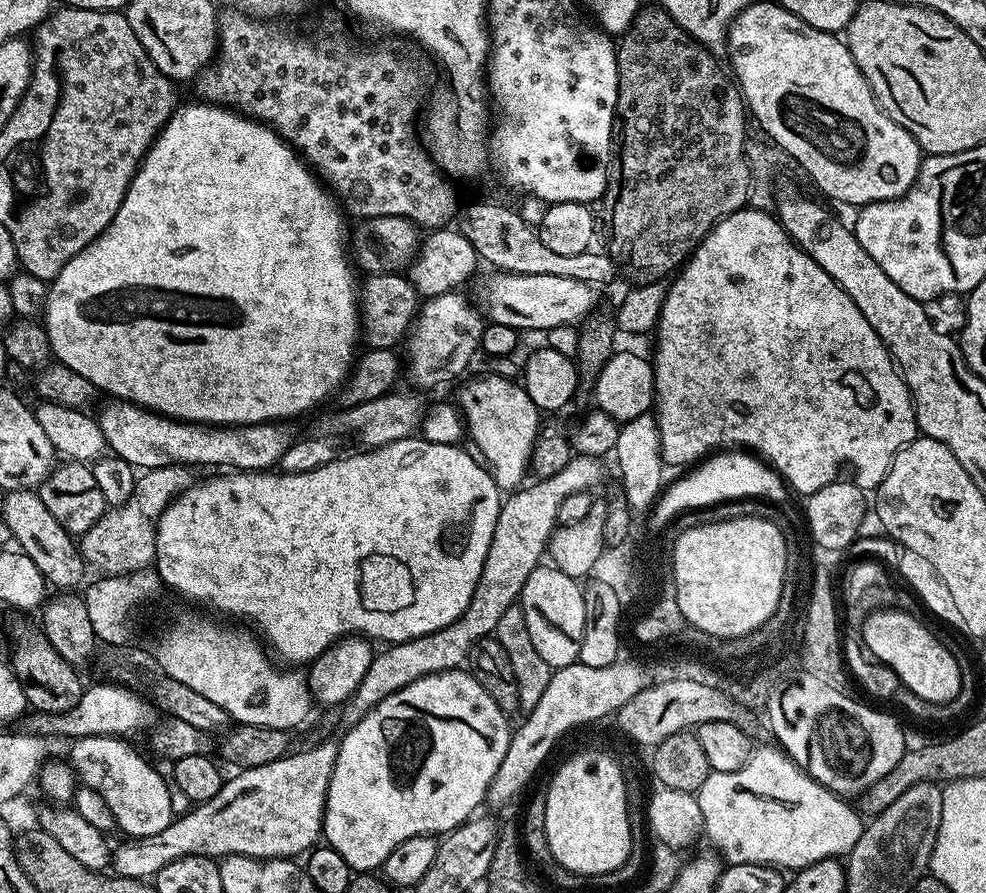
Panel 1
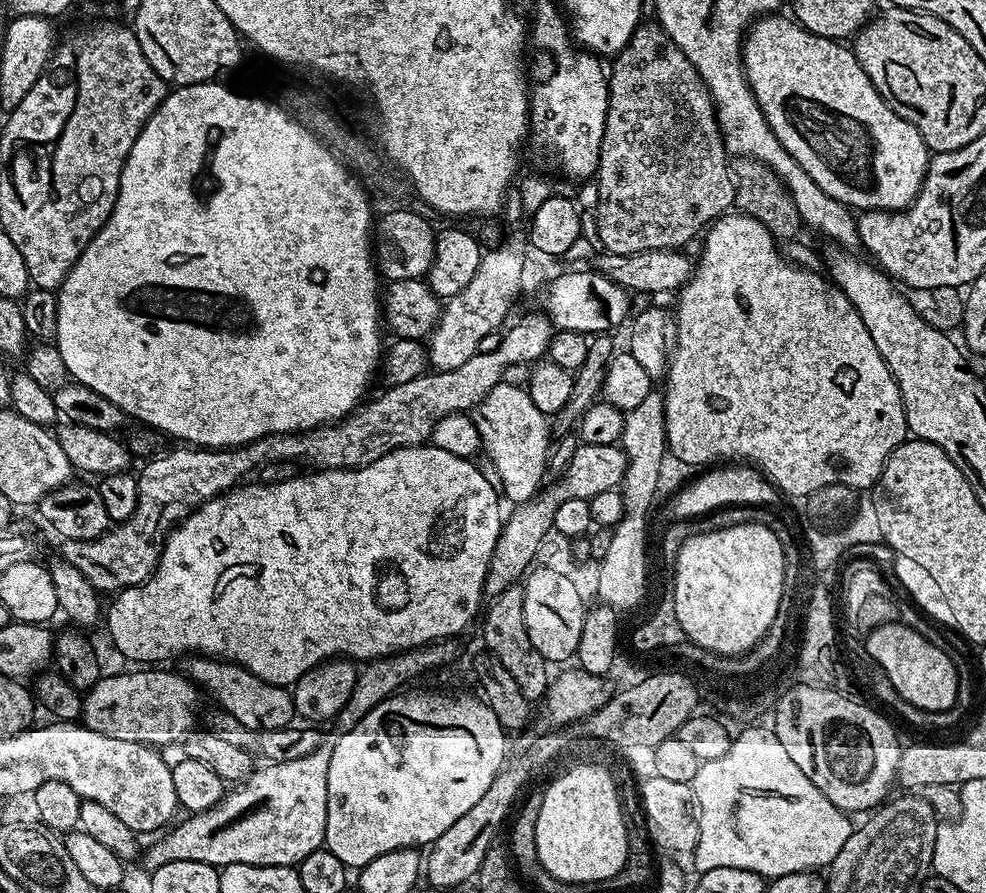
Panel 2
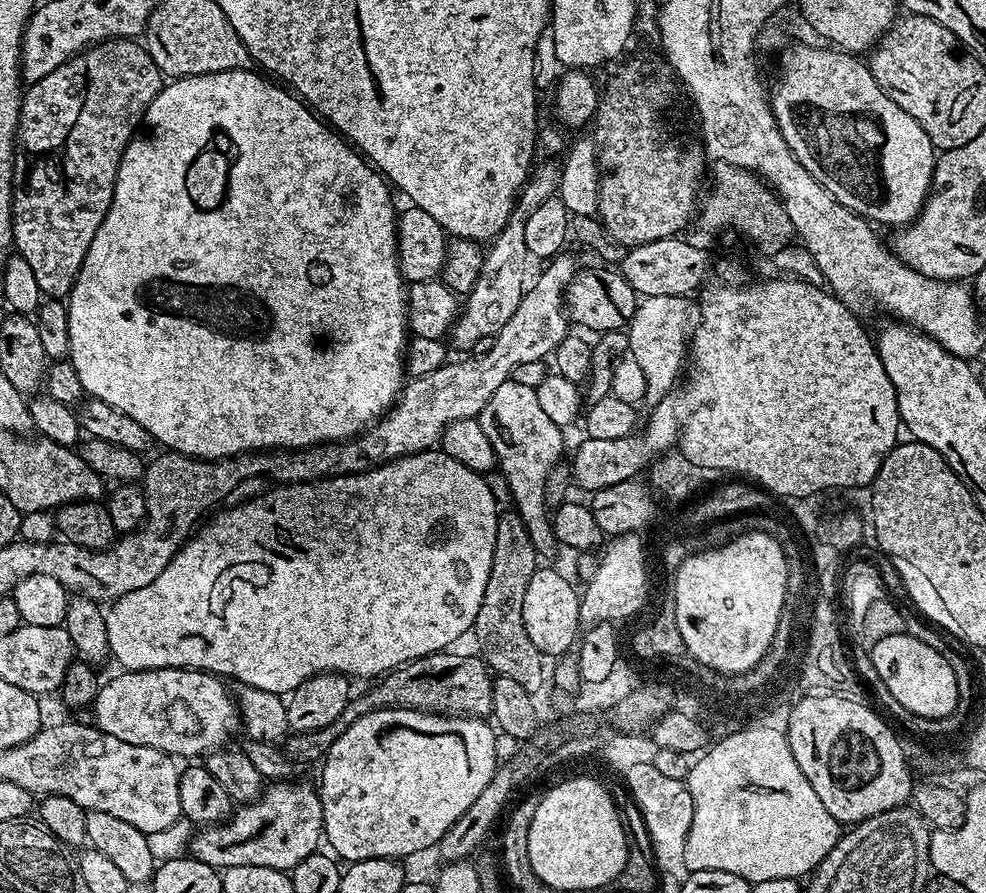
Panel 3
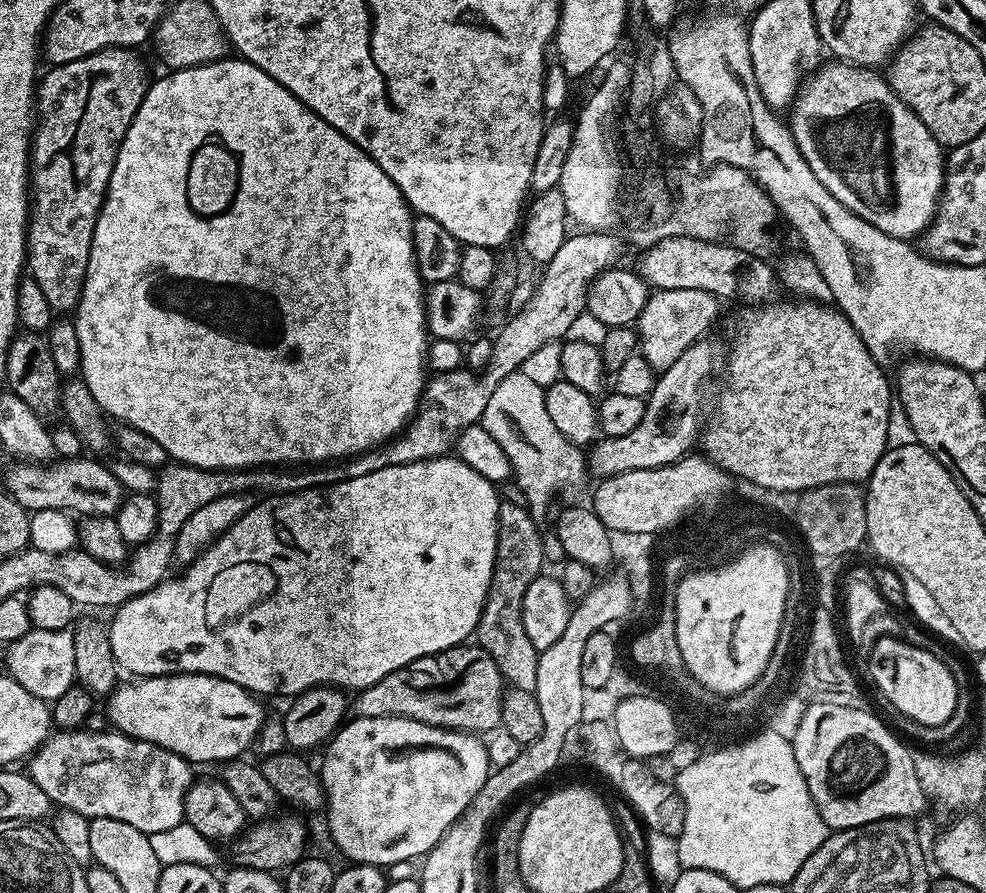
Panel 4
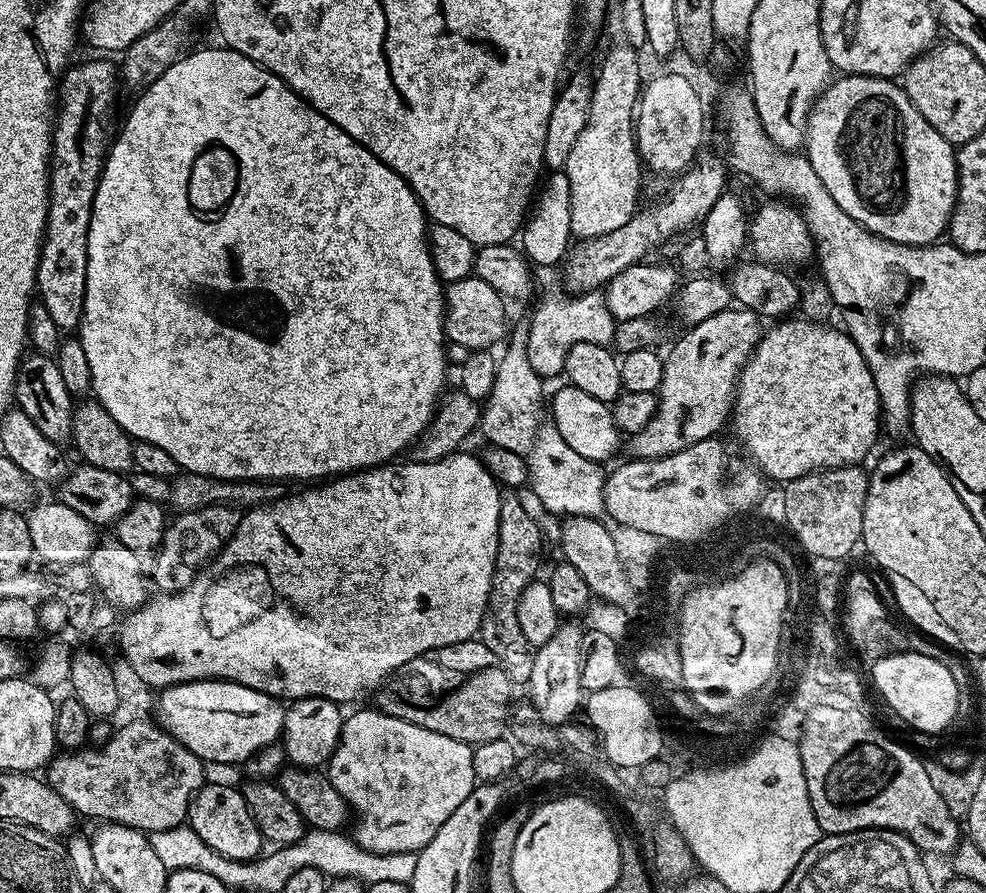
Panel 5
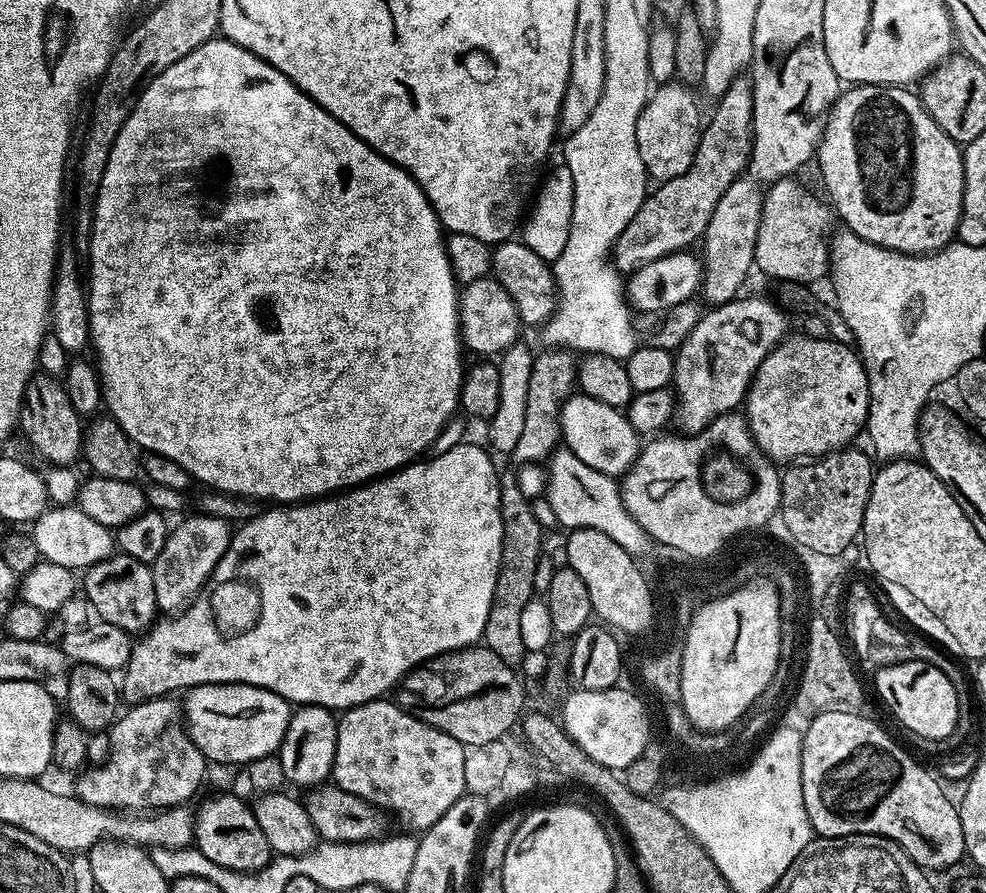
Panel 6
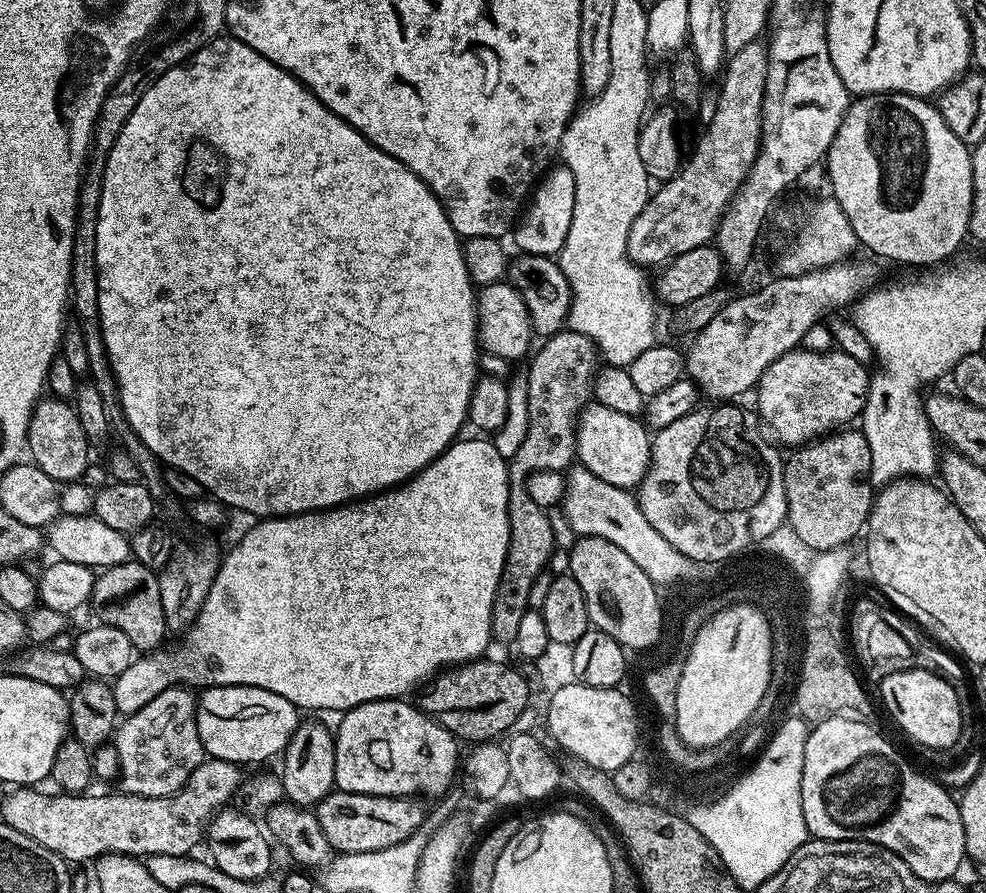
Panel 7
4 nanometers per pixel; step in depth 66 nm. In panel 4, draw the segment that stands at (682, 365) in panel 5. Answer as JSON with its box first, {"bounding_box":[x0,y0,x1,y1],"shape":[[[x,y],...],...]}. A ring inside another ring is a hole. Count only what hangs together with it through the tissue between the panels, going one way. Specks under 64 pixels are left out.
{"bounding_box":[586,338,722,478],"shape":[[[709,338],[695,340],[689,348],[682,350],[674,361],[674,366],[670,366],[666,371],[659,373],[656,378],[656,385],[652,388],[652,393],[646,398],[642,422],[630,430],[630,434],[621,436],[604,436],[597,439],[595,443],[587,449],[586,459],[588,471],[593,477],[603,478],[612,475],[623,474],[630,470],[650,470],[656,467],[666,467],[670,464],[678,463],[685,456],[697,447],[698,437],[702,432],[702,420],[700,424],[700,407],[704,404],[704,383],[716,372],[716,363],[721,363],[722,352],[714,341]]]}

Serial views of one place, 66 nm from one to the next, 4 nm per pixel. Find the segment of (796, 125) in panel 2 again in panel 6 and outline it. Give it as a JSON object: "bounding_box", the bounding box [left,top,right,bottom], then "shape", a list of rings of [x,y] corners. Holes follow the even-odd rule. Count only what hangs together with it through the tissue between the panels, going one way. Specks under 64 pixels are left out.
{"bounding_box":[818,84,964,254],"shape":[[[857,84],[848,86],[841,91],[837,100],[833,102],[824,121],[824,132],[818,149],[820,160],[820,176],[824,179],[824,188],[828,191],[827,199],[834,209],[835,215],[844,219],[843,227],[847,231],[858,234],[866,242],[874,242],[883,248],[895,252],[911,252],[913,254],[931,254],[953,243],[960,227],[960,211],[964,209],[964,154],[961,145],[956,143],[934,118],[924,109],[915,91],[904,86],[889,86],[886,84]]]}

